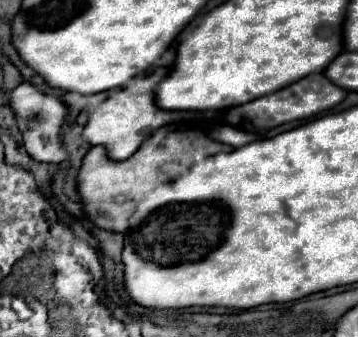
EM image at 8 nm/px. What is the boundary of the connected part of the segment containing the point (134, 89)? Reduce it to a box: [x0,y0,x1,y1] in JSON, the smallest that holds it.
[81,78,219,160]

